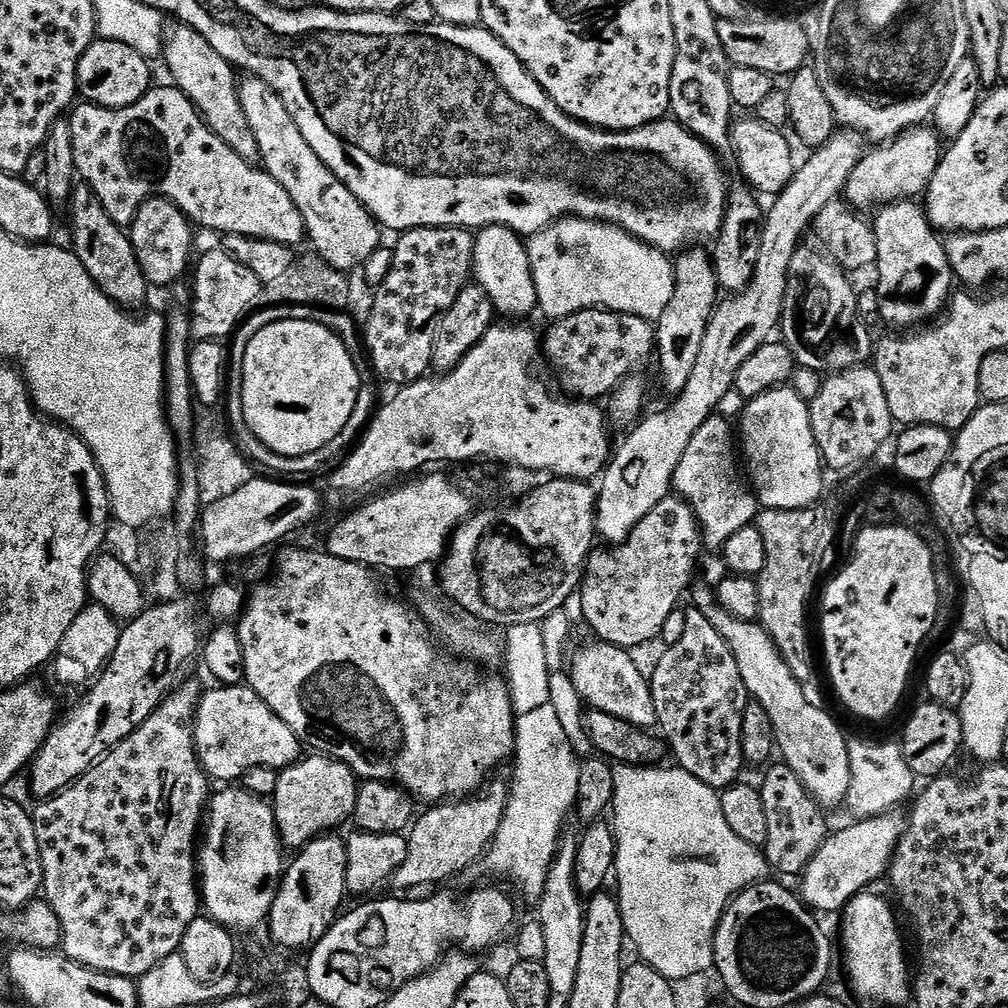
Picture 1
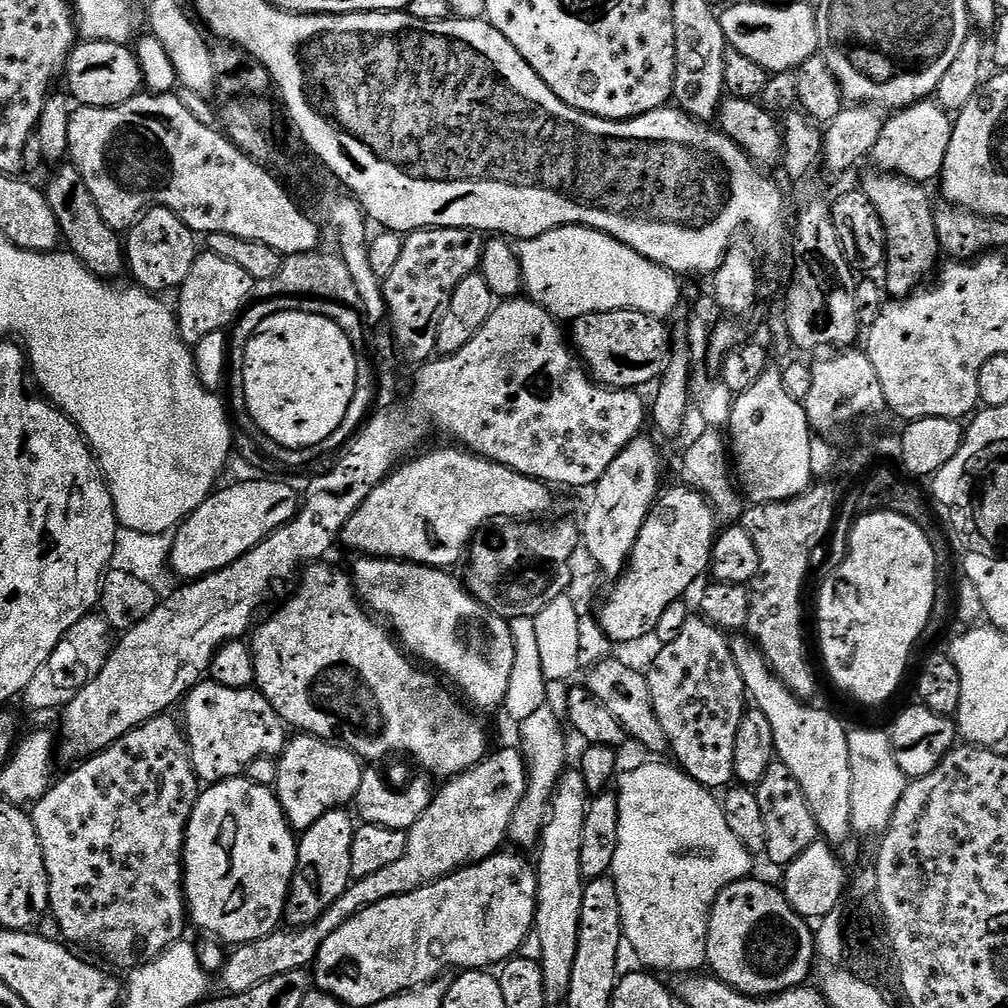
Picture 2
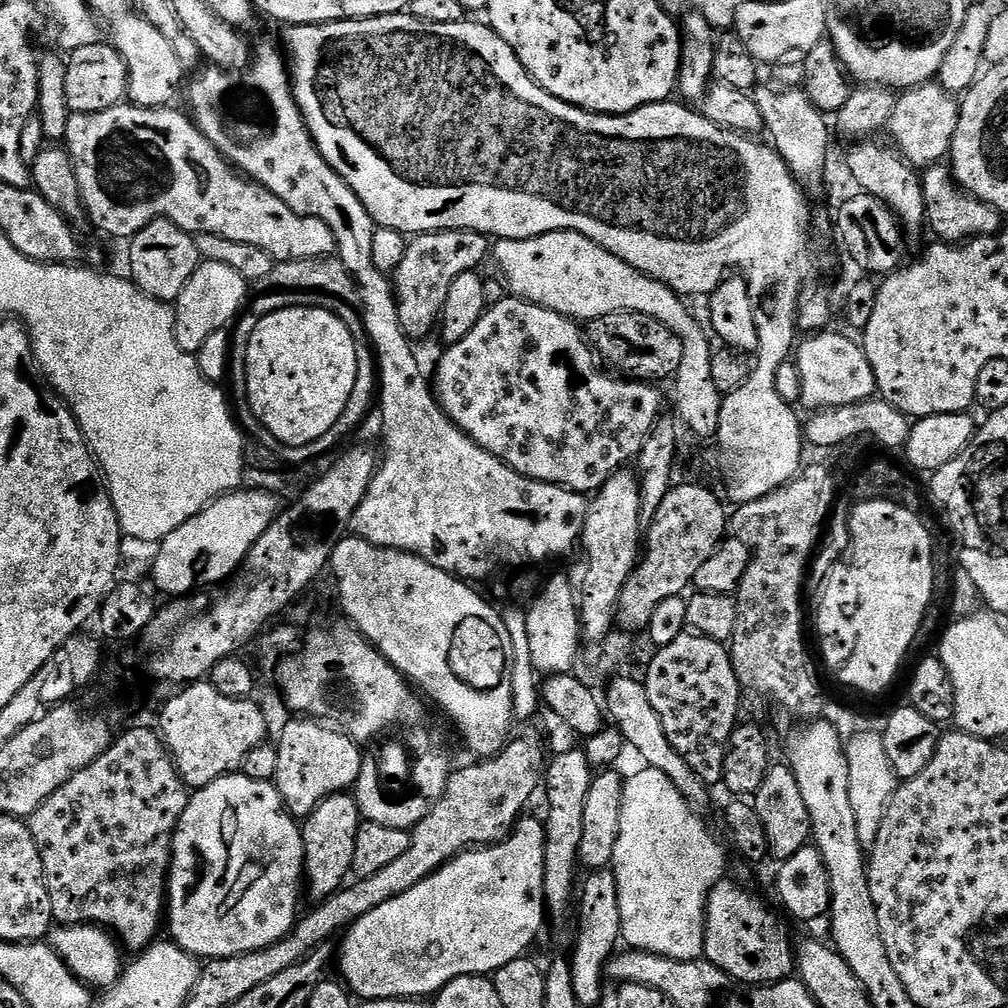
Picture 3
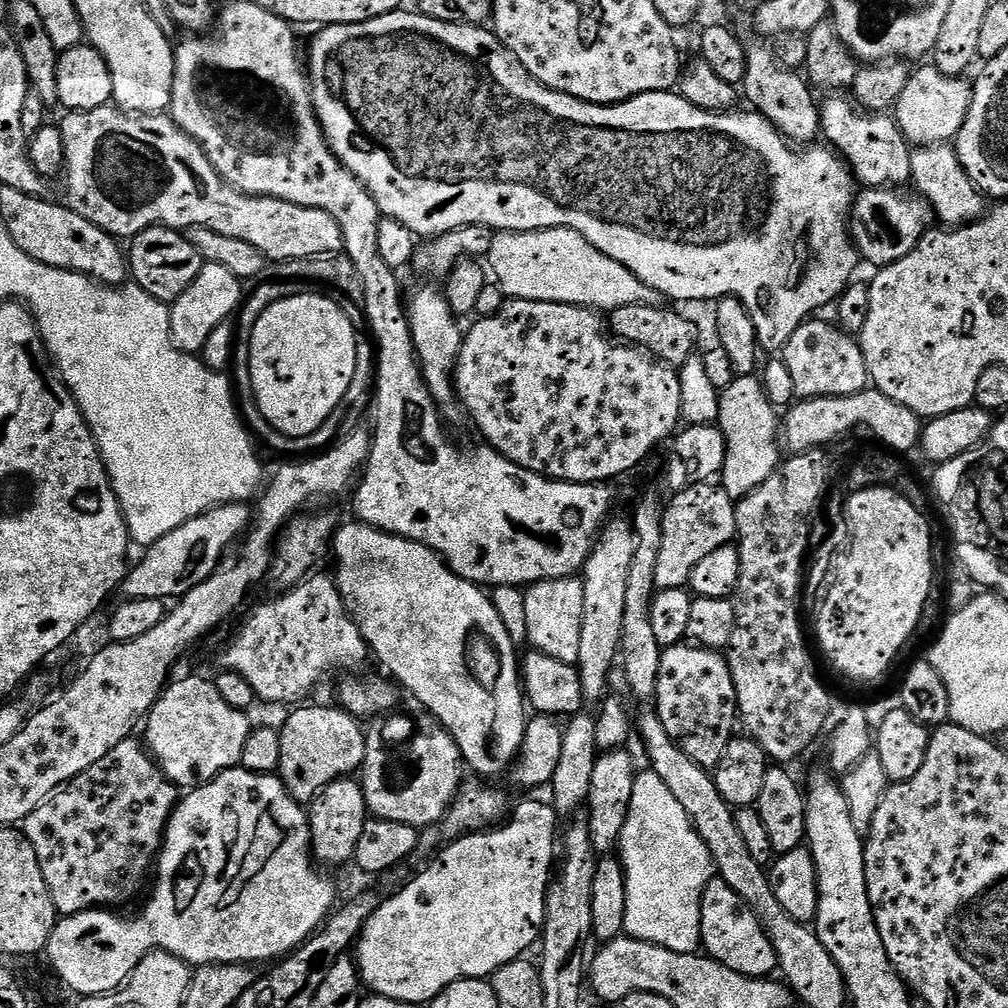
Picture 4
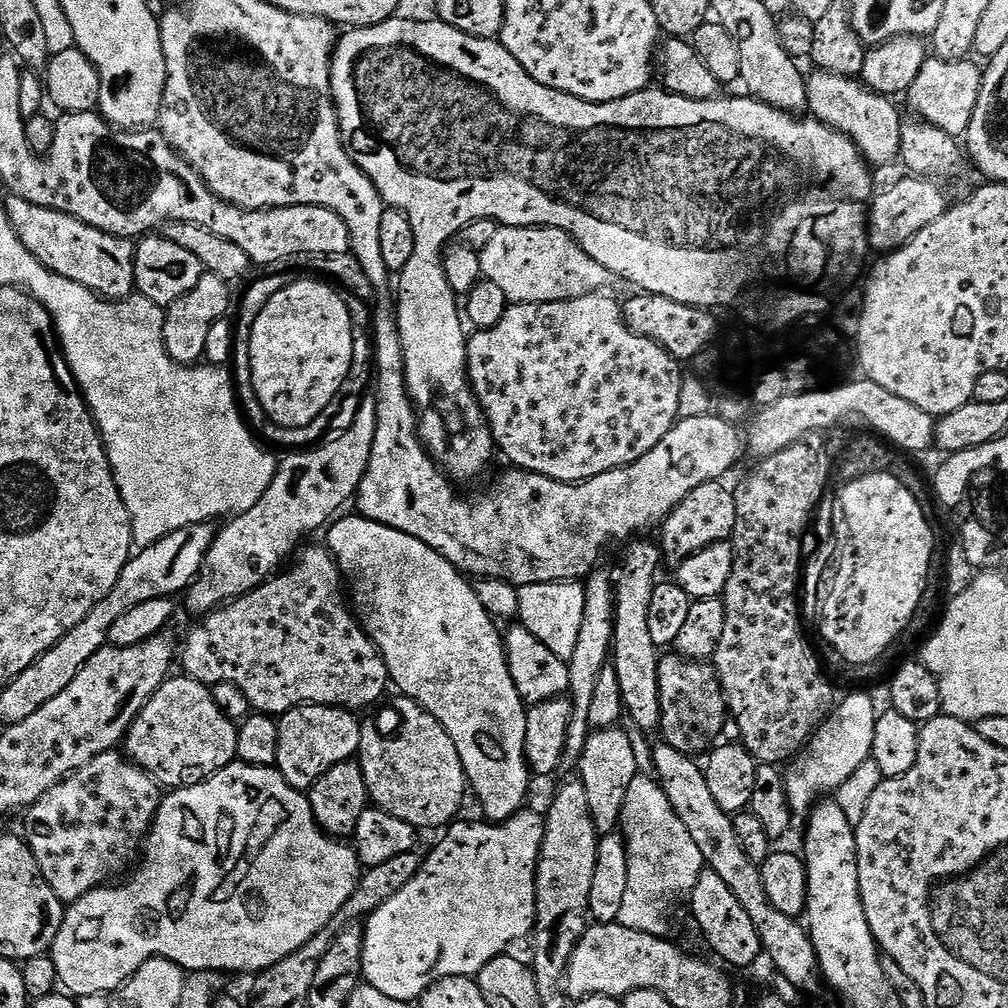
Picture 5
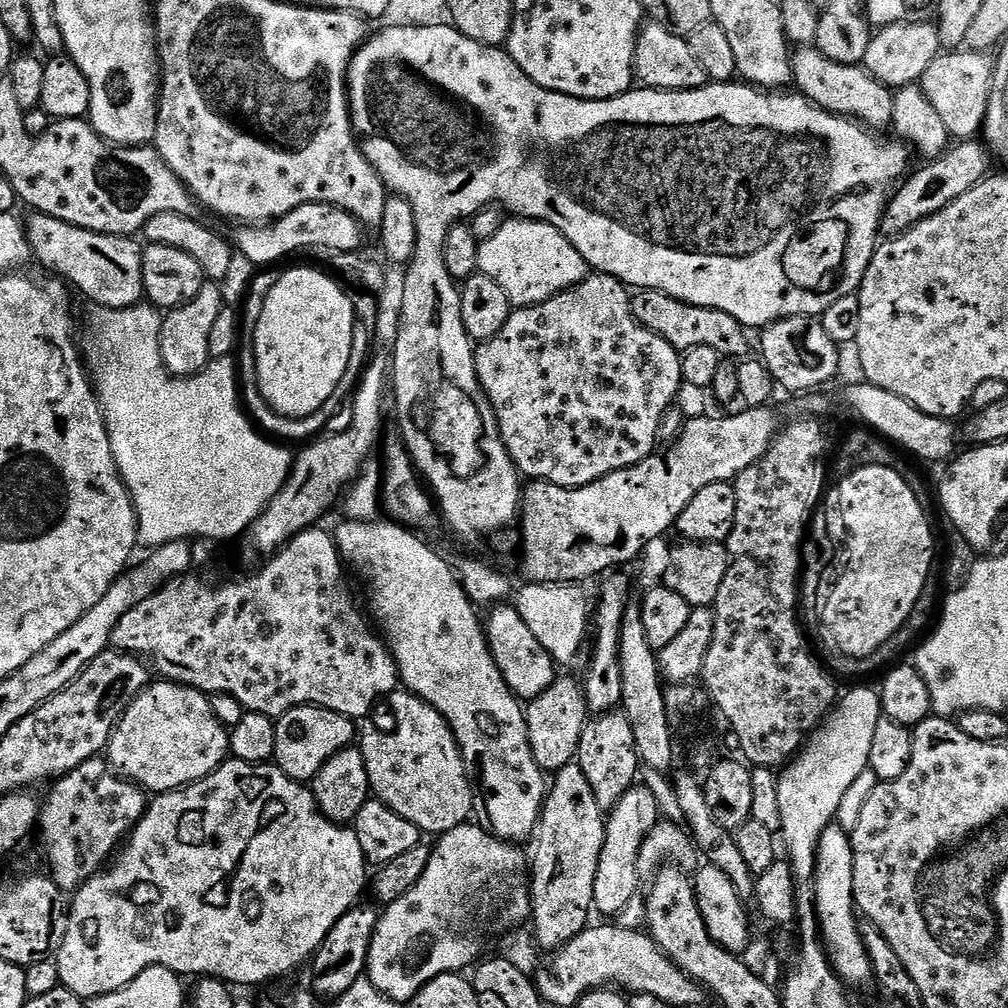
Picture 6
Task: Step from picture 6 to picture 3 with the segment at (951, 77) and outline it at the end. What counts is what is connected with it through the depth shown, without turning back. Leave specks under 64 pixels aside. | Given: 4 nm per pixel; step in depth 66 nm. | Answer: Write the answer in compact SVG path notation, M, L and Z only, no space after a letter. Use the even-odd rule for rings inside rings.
M929 82L907 89L897 99L887 131L892 132L891 143L898 149L900 155L909 164L923 170L943 161L951 153L952 139L959 117L960 106L957 97L941 88L939 83Z

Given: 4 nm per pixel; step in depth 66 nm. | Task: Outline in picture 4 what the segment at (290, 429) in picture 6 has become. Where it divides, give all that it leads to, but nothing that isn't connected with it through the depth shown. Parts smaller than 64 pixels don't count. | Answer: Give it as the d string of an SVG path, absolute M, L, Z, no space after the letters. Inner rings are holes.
M275 278L269 279L268 284L257 283L252 293L247 293L246 299L243 301L242 307L238 312L238 323L235 325L236 330L236 348L232 351L232 362L230 365L231 375L234 377L234 388L238 393L238 408L242 413L243 419L246 421L247 427L251 429L257 437L261 436L270 447L276 452L292 452L295 448L301 448L301 453L308 454L313 450L320 450L329 443L327 431L321 430L310 434L306 438L302 438L298 444L286 434L282 434L278 430L274 430L266 422L266 418L262 418L262 410L258 410L256 399L254 398L254 390L250 382L250 370L248 369L248 347L250 346L250 334L254 330L254 322L262 314L262 310L266 310L270 306L274 306L274 302L278 302L287 296L297 296L296 289L287 289L286 286L278 286ZM240 320L240 324L239 324ZM236 375L236 376L235 376ZM256 432L257 433L256 433ZM328 440L328 441L327 441ZM325 443L325 444L324 444ZM324 444L324 445L323 445ZM312 448L312 449L311 449Z

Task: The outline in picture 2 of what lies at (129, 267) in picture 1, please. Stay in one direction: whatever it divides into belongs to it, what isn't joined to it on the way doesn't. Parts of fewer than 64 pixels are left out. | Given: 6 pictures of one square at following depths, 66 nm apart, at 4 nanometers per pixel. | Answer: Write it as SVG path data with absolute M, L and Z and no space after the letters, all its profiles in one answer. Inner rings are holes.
M71 162L61 163L53 172L56 173L49 178L43 194L50 202L50 210L54 210L54 218L58 218L63 243L95 276L116 278L112 276L125 275L125 241L121 233L108 226L102 214L98 214L98 202L94 202L94 194L90 194L90 186L86 186L82 174L78 174Z

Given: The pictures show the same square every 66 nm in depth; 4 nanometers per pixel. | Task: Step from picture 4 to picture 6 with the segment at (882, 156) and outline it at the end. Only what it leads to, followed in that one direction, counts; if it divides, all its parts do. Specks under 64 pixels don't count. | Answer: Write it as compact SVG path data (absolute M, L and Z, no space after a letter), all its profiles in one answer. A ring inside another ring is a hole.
M804 46L792 54L792 78L794 88L799 95L805 96L809 102L818 105L822 110L834 112L837 116L851 116L853 120L867 124L873 130L887 129L892 123L892 111L894 110L894 92L887 88L878 78L874 78L863 66L858 64L839 64L830 62L830 58L818 51L814 46Z

